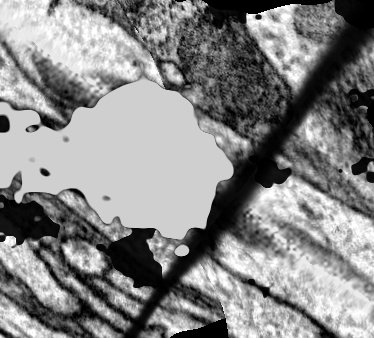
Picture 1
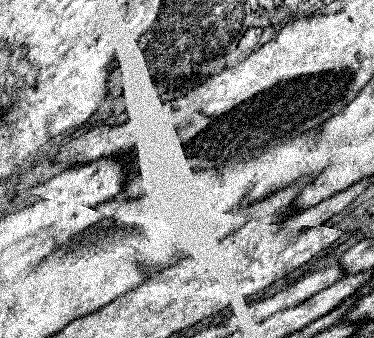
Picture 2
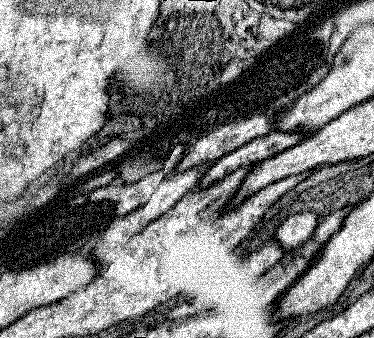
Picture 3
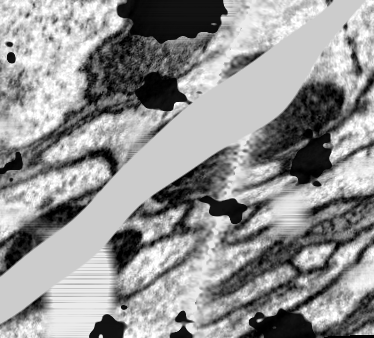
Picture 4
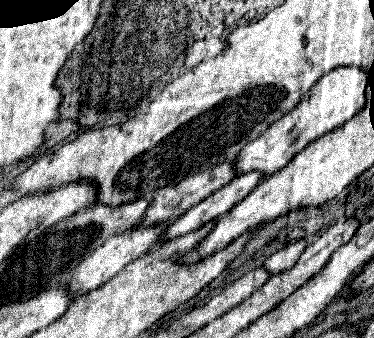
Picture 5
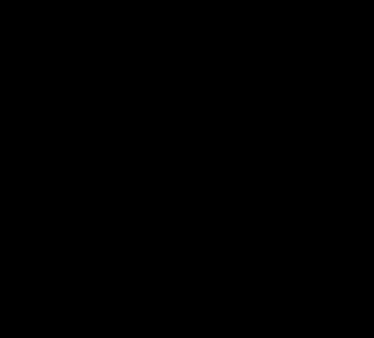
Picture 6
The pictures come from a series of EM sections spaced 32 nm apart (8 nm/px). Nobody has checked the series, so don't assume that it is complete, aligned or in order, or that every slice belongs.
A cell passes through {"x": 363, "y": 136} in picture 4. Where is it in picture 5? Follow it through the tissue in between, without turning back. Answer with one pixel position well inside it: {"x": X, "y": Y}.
{"x": 335, "y": 99}

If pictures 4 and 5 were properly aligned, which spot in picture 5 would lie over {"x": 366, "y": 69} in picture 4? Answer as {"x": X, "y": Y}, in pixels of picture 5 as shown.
{"x": 320, "y": 67}

